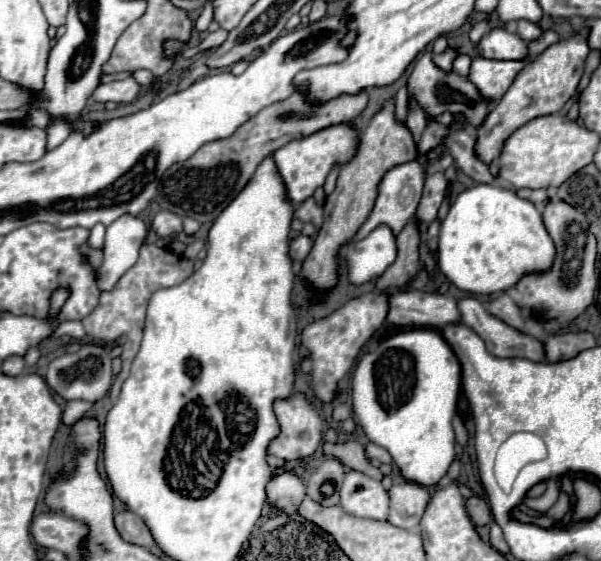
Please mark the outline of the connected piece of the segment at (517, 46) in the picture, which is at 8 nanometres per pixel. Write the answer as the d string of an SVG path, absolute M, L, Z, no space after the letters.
M493 29L485 41L481 39L477 51L485 59L501 59L501 61L525 61L529 59L527 43L505 29Z

